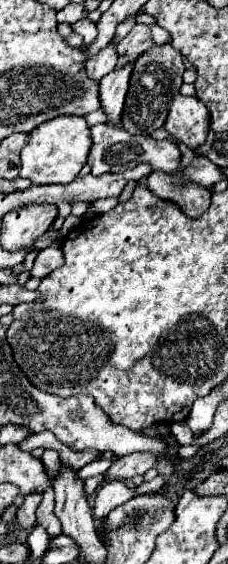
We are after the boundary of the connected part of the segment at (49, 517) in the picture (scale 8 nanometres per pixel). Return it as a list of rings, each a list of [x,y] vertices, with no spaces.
[[[48,489],[42,495],[42,503],[36,509],[36,519],[38,519],[38,525],[42,525],[50,537],[58,537],[62,533],[60,519],[54,515],[54,491],[52,489]]]

